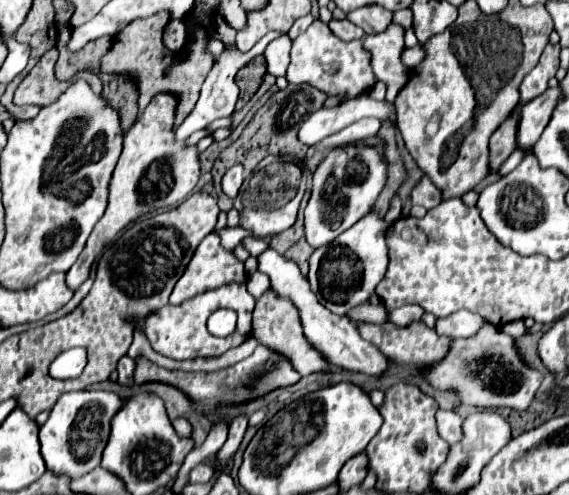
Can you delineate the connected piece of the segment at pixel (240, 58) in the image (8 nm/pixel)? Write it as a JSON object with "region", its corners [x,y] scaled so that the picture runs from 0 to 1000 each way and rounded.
{"region":[[[478,63],[467,69],[459,81],[434,107],[418,105],[411,93],[394,93],[394,105],[387,113],[380,113],[376,121],[376,133],[373,141],[366,145],[359,170],[355,170],[355,186],[351,186],[351,202],[344,206],[341,222],[334,226],[334,234],[313,255],[309,263],[309,279],[313,283],[327,283],[337,267],[344,263],[355,263],[362,259],[366,251],[373,251],[376,242],[383,238],[394,238],[394,234],[404,234],[411,226],[411,210],[418,202],[418,174],[415,174],[415,145],[432,133],[432,125],[439,125],[443,117],[460,111],[469,91],[487,75],[485,65]]]}

